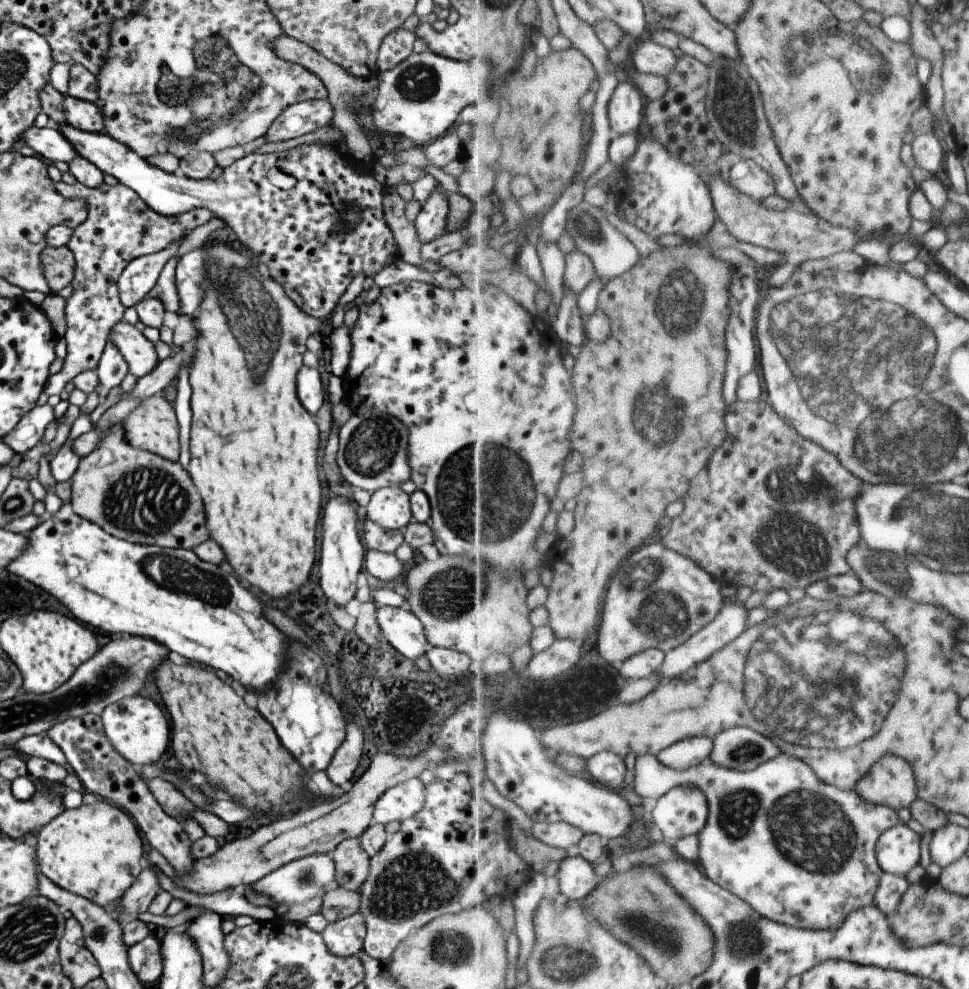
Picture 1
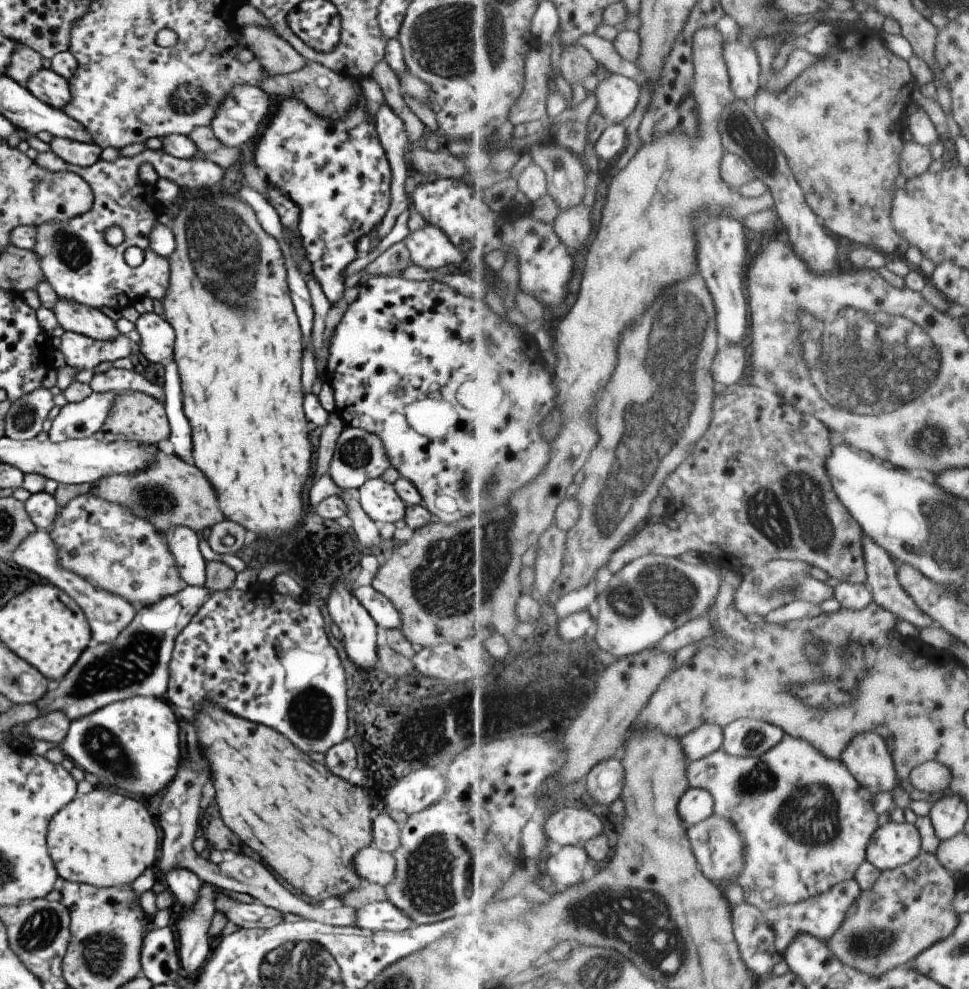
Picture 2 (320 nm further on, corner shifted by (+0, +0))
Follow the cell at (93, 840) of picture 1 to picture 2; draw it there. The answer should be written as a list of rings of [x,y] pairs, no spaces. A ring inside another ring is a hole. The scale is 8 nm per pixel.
[[[97,786],[88,794],[74,797],[49,820],[46,830],[47,854],[57,876],[67,882],[89,884],[95,888],[130,885],[145,869],[155,865],[158,859],[157,830],[147,810],[137,800],[116,794],[115,790],[106,790],[105,786]]]

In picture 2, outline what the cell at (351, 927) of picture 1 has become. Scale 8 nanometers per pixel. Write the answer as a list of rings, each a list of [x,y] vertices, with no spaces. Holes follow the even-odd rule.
[[[377,902],[364,904],[355,909],[355,922],[351,924],[355,928],[361,930],[371,930],[371,932],[387,931],[403,931],[405,928],[416,926],[413,920],[409,920],[409,916],[405,918],[401,910],[395,910],[395,906],[391,902]]]

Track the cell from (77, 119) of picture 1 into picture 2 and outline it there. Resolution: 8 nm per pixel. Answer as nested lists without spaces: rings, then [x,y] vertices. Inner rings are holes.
[[[40,68],[29,76],[24,88],[41,102],[55,109],[64,109],[69,102],[69,86],[65,79],[50,69]]]

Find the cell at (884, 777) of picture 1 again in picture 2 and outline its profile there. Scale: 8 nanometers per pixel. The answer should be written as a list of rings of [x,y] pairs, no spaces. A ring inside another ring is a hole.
[[[875,732],[857,734],[853,742],[849,742],[849,748],[845,748],[842,762],[874,796],[893,792],[900,786],[892,750]]]

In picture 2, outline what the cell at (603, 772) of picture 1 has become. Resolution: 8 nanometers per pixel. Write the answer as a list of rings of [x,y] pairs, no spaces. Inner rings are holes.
[[[605,760],[597,764],[588,775],[589,795],[600,804],[613,804],[622,799],[625,787],[626,771],[624,764],[617,760]]]

